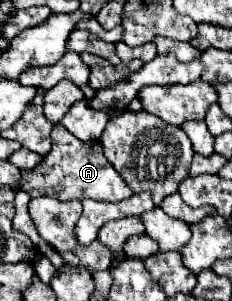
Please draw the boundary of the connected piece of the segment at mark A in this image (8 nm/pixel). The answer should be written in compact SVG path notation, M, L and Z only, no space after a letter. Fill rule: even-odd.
M58 124L52 130L50 154L46 158L42 158L42 162L36 168L22 172L18 190L28 192L32 198L36 198L36 196L52 196L58 200L92 198L92 200L106 200L106 202L120 202L134 194L128 188L128 184L122 182L120 174L116 174L114 166L106 160L100 142L96 142L96 140L80 142L78 138L74 138L68 130L64 130Z

